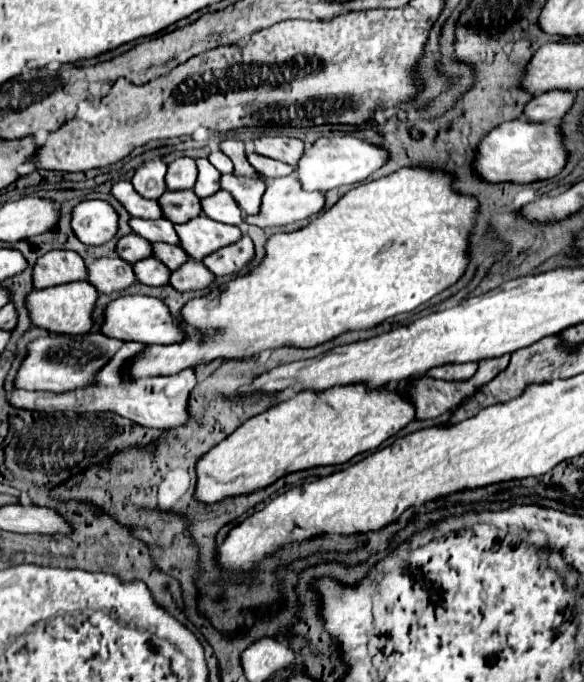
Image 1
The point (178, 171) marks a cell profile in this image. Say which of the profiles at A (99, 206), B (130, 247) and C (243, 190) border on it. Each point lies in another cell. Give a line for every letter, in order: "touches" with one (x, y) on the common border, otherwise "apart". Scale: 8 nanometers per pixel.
A: apart
B: apart
C: apart

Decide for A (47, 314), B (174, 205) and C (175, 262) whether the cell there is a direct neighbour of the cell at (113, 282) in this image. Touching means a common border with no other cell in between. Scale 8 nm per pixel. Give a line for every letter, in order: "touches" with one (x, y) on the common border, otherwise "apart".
A: touches (94, 286)
B: apart
C: apart

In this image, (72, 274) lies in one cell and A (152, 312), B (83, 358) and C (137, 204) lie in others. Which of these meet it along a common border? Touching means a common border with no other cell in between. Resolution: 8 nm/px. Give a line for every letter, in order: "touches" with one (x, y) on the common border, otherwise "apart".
A: apart
B: apart
C: apart

